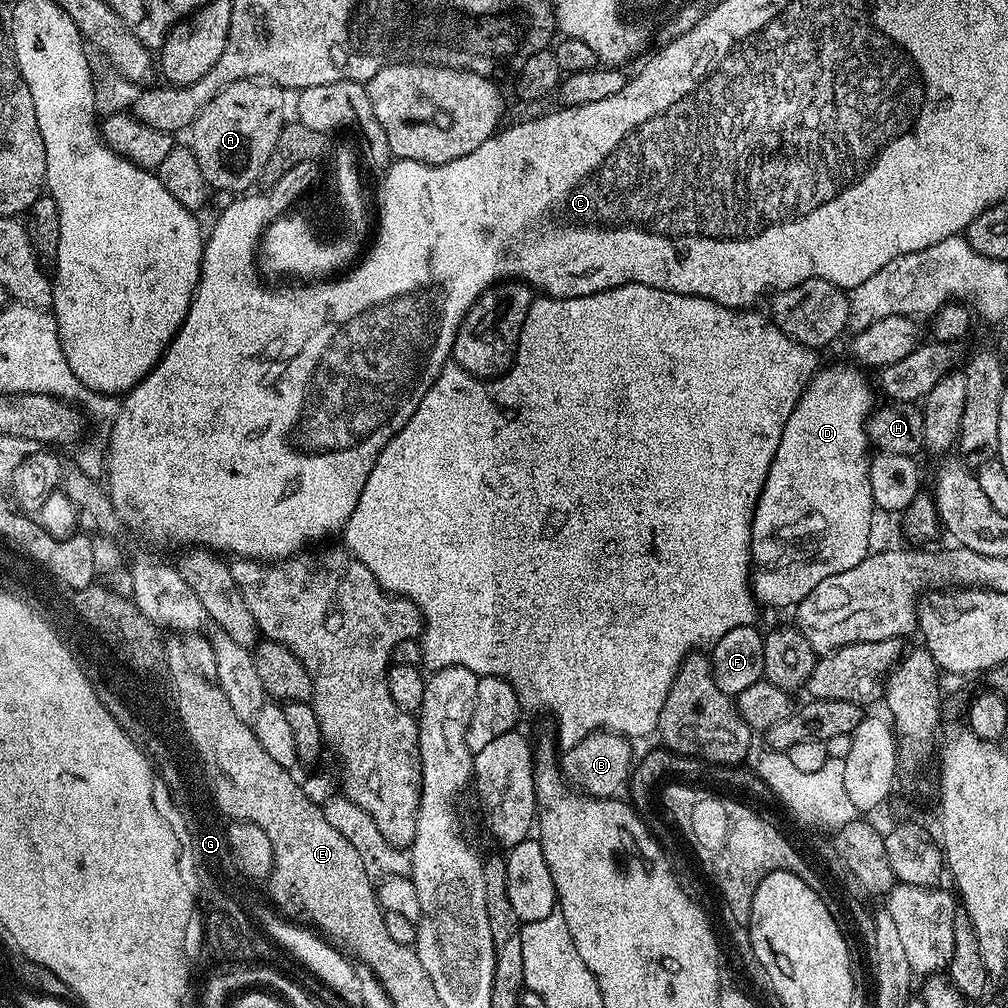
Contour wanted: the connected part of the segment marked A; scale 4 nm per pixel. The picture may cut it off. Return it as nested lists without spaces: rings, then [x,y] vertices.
[[[239,80],[226,86],[226,90],[198,114],[190,129],[190,147],[194,158],[198,158],[198,167],[202,169],[202,178],[206,178],[209,189],[221,188],[224,192],[232,192],[228,194],[244,194],[255,180],[257,183],[263,177],[274,142],[278,142],[278,134],[282,134],[286,123],[284,96],[285,89],[277,84]]]

